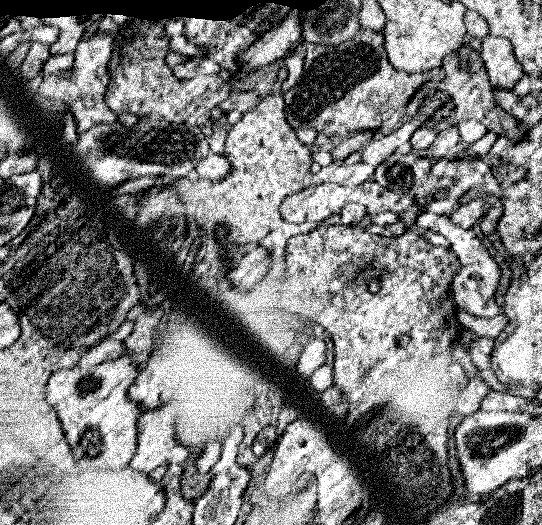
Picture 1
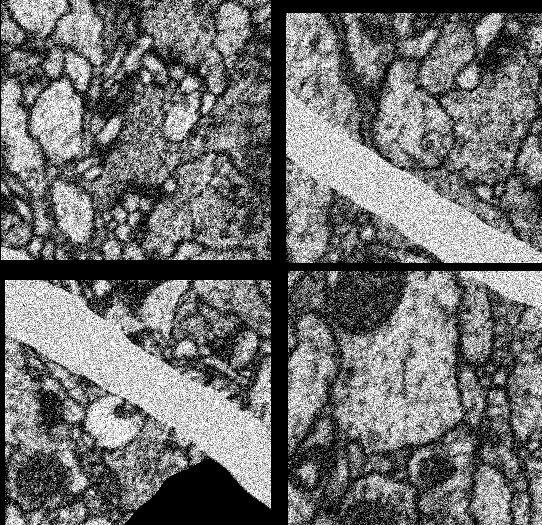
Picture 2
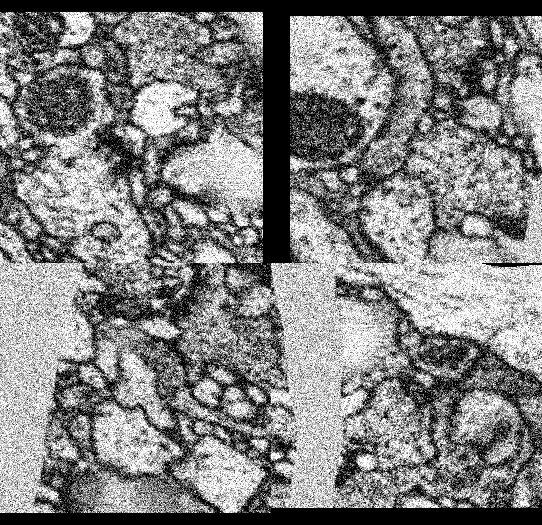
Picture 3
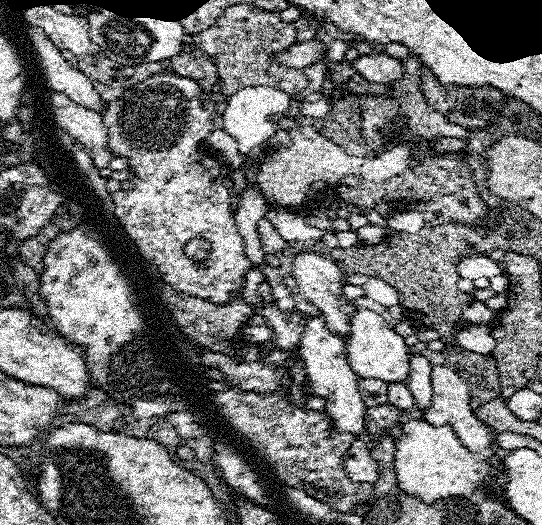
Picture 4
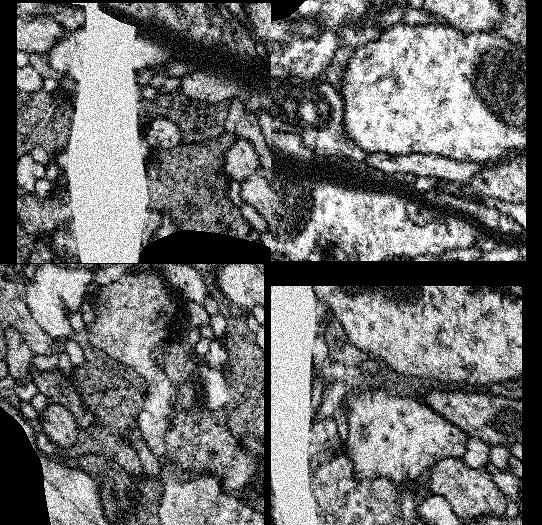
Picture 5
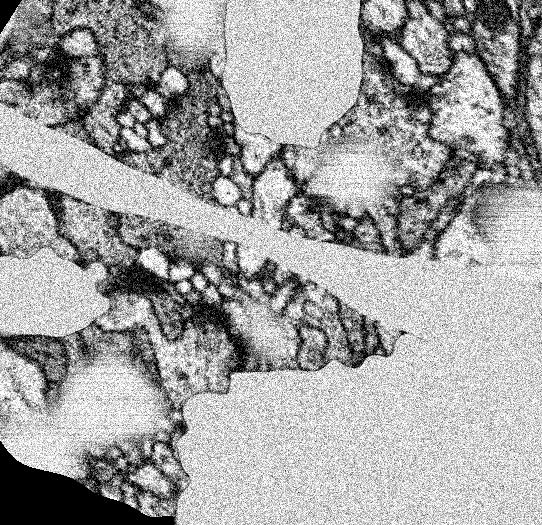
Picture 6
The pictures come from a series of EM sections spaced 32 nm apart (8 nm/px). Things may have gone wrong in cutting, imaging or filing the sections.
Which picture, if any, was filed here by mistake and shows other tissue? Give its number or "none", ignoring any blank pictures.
1

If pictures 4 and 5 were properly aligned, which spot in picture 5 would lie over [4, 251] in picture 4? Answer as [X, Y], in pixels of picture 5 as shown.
[348, 10]

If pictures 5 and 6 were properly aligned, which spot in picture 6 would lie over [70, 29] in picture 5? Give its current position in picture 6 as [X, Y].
[281, 159]

